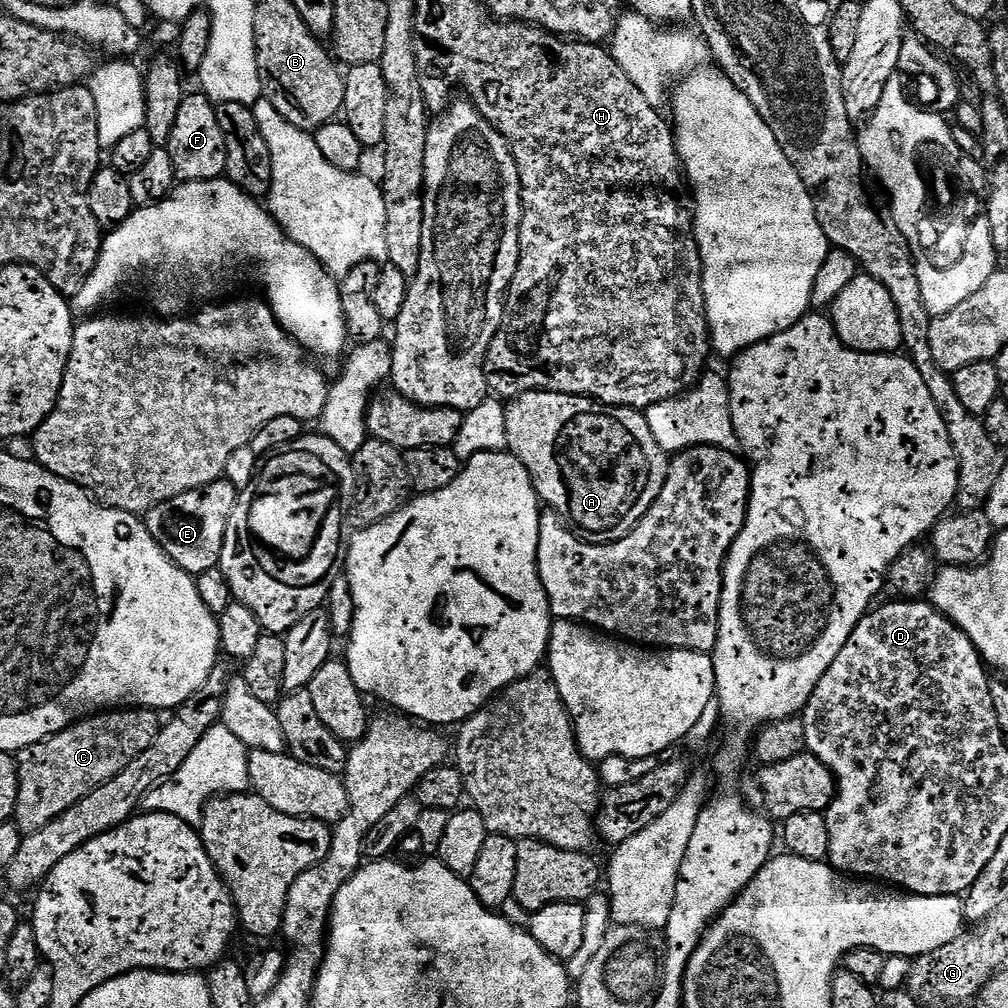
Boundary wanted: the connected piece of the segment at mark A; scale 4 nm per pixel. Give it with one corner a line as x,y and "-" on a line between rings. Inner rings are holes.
523,392
507,401
505,422
507,451
526,466
541,505
567,521
590,544
621,540
650,510
668,476
669,459
658,442
654,442
654,434
650,434
647,415
635,408
601,404
589,396

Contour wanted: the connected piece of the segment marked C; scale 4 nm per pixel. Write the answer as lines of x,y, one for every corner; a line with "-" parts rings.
151,708
109,710
77,720
58,734
15,753
18,798
14,823
24,834
42,830
58,814
66,814
74,802
102,786
114,774
126,770
142,750
147,750
160,732
161,717

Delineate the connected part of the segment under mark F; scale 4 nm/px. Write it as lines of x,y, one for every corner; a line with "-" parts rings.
202,92
185,95
166,147
174,164
177,181
181,183
215,180
225,173
225,138
219,129
216,107

